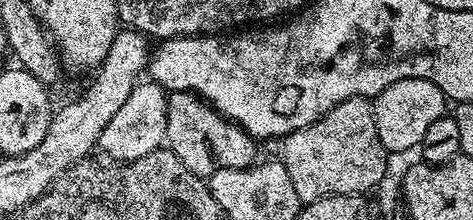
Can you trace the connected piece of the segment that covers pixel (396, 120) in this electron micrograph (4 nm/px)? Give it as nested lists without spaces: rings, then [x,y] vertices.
[[[406,78],[397,80],[397,84],[389,84],[375,95],[375,123],[377,136],[381,136],[381,144],[392,155],[403,154],[406,150],[422,147],[423,137],[433,120],[444,117],[449,110],[449,99],[429,80]]]

